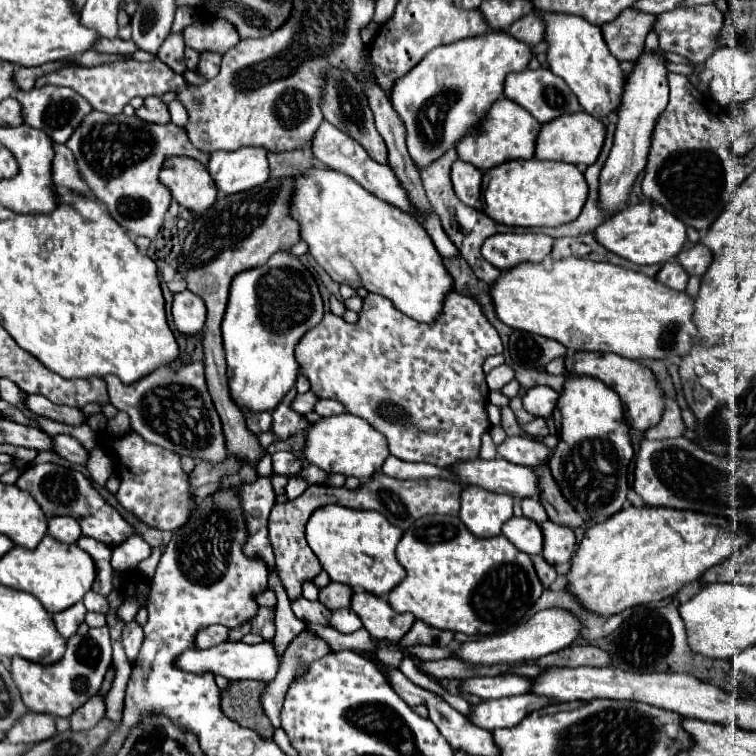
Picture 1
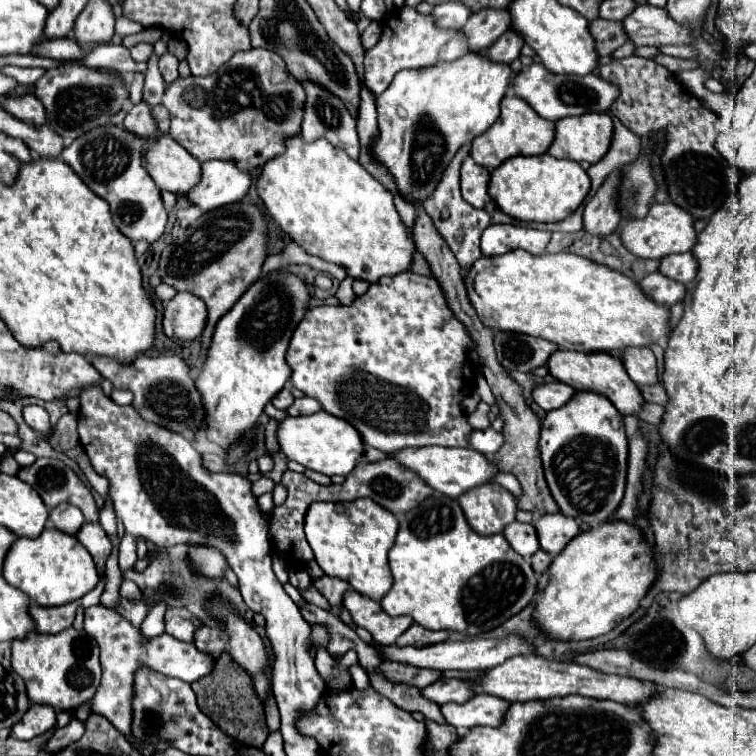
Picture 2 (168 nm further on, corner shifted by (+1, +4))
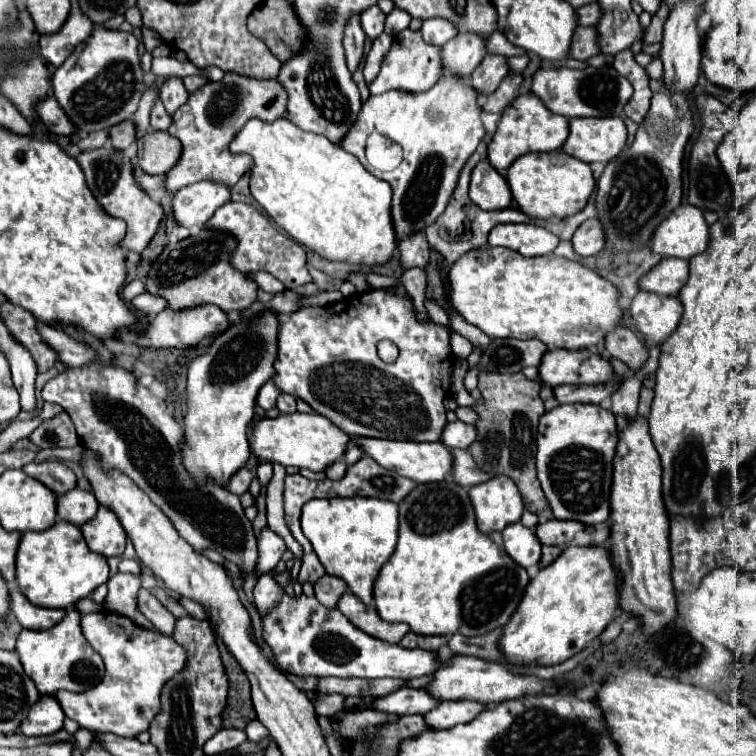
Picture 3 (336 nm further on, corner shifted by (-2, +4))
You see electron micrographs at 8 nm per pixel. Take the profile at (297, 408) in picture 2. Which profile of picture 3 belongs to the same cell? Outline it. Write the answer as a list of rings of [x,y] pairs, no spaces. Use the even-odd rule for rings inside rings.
[[[282,393],[282,395],[278,395],[278,399],[276,399],[276,407],[278,407],[282,413],[294,413],[294,411],[296,411],[296,397]]]

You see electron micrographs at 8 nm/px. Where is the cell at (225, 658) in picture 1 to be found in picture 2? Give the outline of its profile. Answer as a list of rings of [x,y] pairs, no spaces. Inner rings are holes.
[[[93,605],[85,609],[85,631],[99,643],[101,647],[101,667],[103,667],[103,679],[97,689],[97,693],[91,699],[93,713],[99,713],[107,717],[121,733],[125,733],[127,739],[131,739],[131,699],[133,699],[133,673],[137,667],[147,665],[157,673],[179,677],[187,683],[193,683],[201,679],[203,675],[211,673],[211,667],[215,667],[215,659],[209,653],[199,651],[193,643],[183,643],[167,633],[145,639],[139,629],[135,629],[127,619],[123,619],[117,611],[111,611],[103,605]]]

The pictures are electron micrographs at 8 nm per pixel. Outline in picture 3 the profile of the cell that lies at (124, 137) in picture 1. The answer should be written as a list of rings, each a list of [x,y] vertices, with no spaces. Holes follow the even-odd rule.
[[[102,147],[102,149],[80,153],[76,157],[76,161],[78,161],[78,165],[82,167],[82,171],[86,175],[88,189],[92,191],[96,201],[102,205],[102,209],[108,215],[126,221],[128,231],[126,231],[126,237],[122,239],[120,247],[124,247],[126,251],[142,253],[146,249],[146,245],[150,243],[150,239],[154,237],[154,233],[156,233],[156,229],[158,229],[158,225],[164,217],[164,211],[156,201],[152,201],[148,197],[146,191],[142,191],[136,185],[130,159],[122,151],[116,151],[112,147]]]

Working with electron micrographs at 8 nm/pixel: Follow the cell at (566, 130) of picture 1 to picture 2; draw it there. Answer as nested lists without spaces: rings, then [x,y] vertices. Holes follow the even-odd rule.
[[[585,113],[555,123],[555,139],[547,149],[557,159],[597,163],[609,149],[613,121],[607,113]]]

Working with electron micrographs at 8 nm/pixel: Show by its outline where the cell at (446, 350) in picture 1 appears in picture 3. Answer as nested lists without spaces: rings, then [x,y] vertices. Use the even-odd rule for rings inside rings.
[[[376,289],[324,307],[302,307],[282,317],[272,381],[280,391],[306,401],[316,413],[324,415],[352,437],[438,441],[446,425],[442,401],[450,393],[450,373],[454,365],[448,339],[450,331],[442,325],[416,321],[412,299],[396,297],[390,289]],[[382,339],[394,341],[400,349],[392,365],[384,363],[376,353],[376,345]]]

